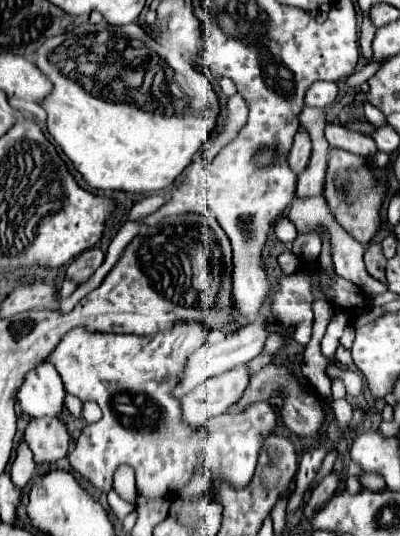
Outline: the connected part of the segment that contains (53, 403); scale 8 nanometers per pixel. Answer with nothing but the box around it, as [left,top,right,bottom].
[17,362,65,418]

